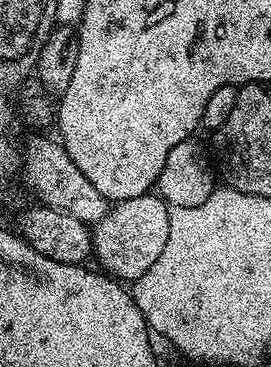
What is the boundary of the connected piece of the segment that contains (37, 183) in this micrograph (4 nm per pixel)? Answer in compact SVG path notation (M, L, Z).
M40 137L29 145L28 155L24 159L24 175L26 183L39 195L41 206L51 207L60 213L68 213L68 217L76 217L76 221L87 225L99 223L106 216L108 200L93 187L92 181L76 169L76 161L68 157L66 148L61 142L54 143L46 137Z

